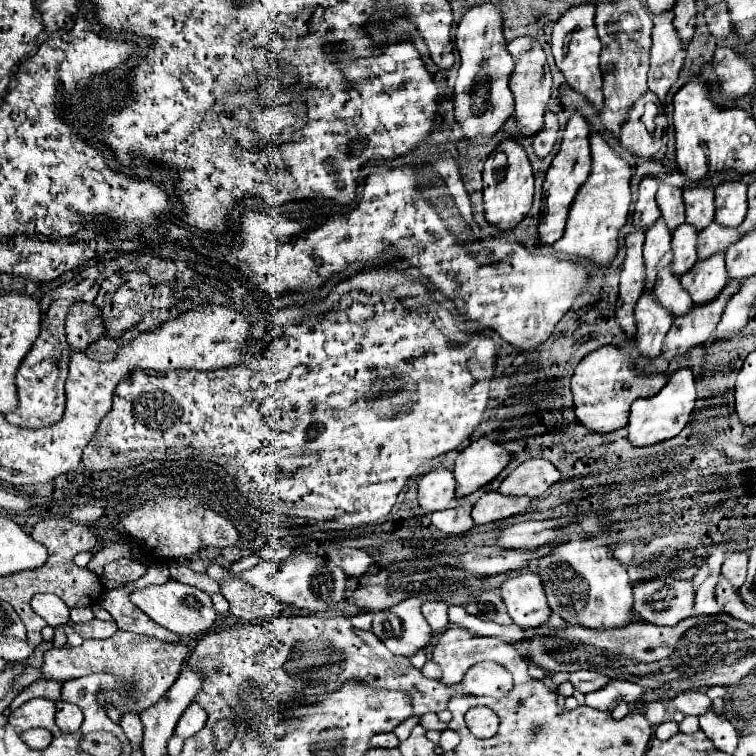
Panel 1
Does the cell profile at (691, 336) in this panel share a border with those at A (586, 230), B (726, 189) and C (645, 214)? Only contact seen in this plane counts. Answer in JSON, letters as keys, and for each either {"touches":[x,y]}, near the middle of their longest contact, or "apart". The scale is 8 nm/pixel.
{"A":"apart","B":"apart","C":"apart"}

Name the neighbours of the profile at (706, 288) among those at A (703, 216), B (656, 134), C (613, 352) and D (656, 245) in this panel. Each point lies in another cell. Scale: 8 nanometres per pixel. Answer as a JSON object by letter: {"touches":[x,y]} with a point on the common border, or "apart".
{"A":"apart","B":"apart","C":"apart","D":"apart"}

